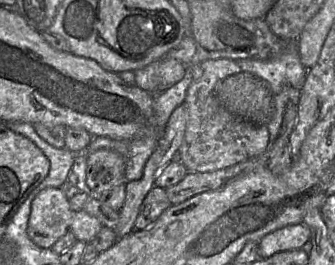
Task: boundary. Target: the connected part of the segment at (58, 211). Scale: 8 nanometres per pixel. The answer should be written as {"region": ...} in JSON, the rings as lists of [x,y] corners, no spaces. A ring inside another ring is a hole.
{"region":[[[61,188],[41,190],[31,204],[27,222],[29,238],[39,247],[50,248],[69,230],[73,213]]]}

